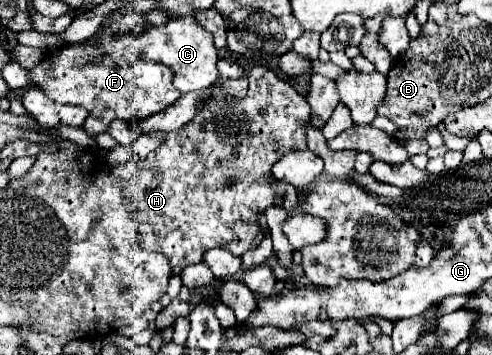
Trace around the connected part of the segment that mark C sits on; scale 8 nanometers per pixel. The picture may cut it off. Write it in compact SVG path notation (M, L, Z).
M175 17L163 27L149 27L141 35L141 57L147 61L159 61L172 72L172 83L181 93L199 91L211 87L217 77L217 47L213 45L213 35L205 31L193 17Z

